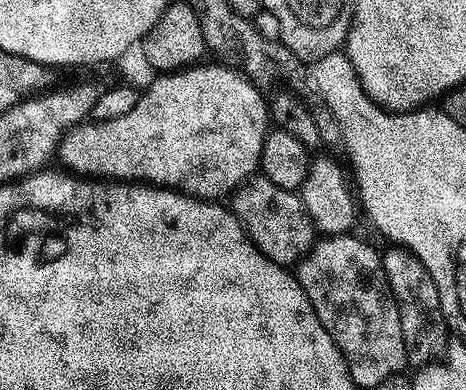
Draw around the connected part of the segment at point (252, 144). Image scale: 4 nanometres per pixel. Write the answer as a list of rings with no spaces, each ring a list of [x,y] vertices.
[[[197,63],[183,71],[163,74],[159,79],[156,79],[160,81],[153,83],[152,89],[148,89],[142,95],[137,96],[134,108],[118,119],[84,123],[65,133],[62,142],[63,168],[68,171],[79,171],[81,174],[89,175],[94,179],[150,179],[151,184],[157,187],[175,187],[181,193],[199,195],[204,199],[220,199],[223,193],[225,195],[235,193],[258,169],[258,162],[262,155],[262,147],[266,136],[266,128],[264,129],[264,121],[266,125],[266,97],[265,94],[259,93],[260,89],[243,72],[231,73],[227,69],[229,66],[224,63],[218,63],[220,65],[204,64]]]

